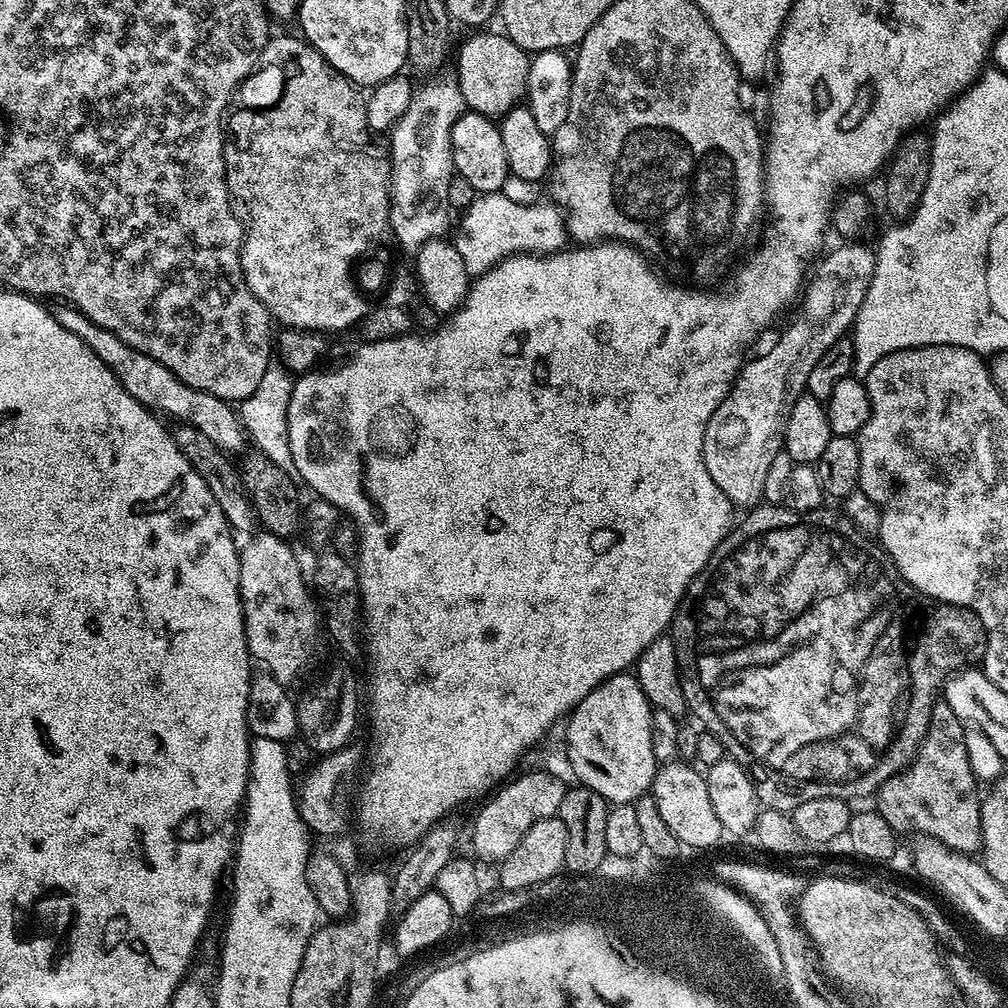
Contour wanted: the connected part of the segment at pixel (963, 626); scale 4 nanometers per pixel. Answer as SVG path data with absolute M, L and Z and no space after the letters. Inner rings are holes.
M940 606L937 609L937 612L925 622L920 641L910 648L908 657L910 695L906 700L908 713L902 717L902 723L907 728L924 728L924 724L930 726L932 707L938 702L946 681L965 666L979 665L984 658L986 633L975 612L951 606Z

